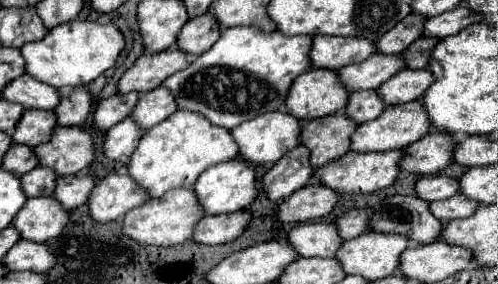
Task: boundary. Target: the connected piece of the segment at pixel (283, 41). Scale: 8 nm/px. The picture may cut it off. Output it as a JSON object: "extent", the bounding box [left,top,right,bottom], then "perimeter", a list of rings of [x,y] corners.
{"extent":[165,25,311,129],"perimeter":[[[253,25],[229,27],[209,51],[189,63],[187,69],[171,75],[165,87],[177,93],[179,109],[199,111],[211,123],[233,129],[243,121],[251,121],[257,115],[277,111],[285,105],[295,77],[311,67],[311,45],[311,35],[289,37],[281,31],[263,33]]]}

